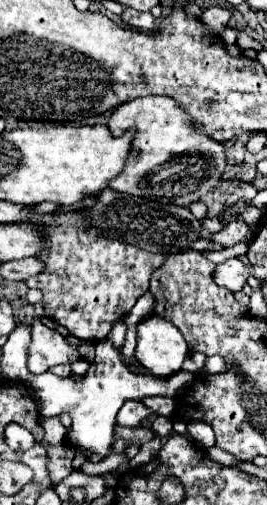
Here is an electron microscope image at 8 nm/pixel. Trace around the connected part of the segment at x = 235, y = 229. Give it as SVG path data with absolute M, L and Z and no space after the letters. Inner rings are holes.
M231 218L231 222L216 234L211 234L205 227L201 229L199 238L209 239L213 242L219 242L221 246L229 248L235 246L239 242L243 242L247 238L247 234L251 232L251 226L247 226L243 220L239 218Z

